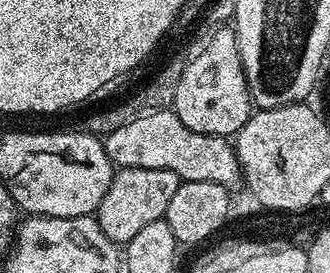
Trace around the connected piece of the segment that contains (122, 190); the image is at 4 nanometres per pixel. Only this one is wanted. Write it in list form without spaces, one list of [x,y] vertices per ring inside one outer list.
[[[120,167],[107,188],[107,196],[103,196],[97,209],[95,217],[99,228],[114,244],[130,242],[142,228],[147,228],[147,224],[164,219],[167,204],[171,204],[171,196],[175,196],[178,185],[175,172],[167,172],[163,168]]]

